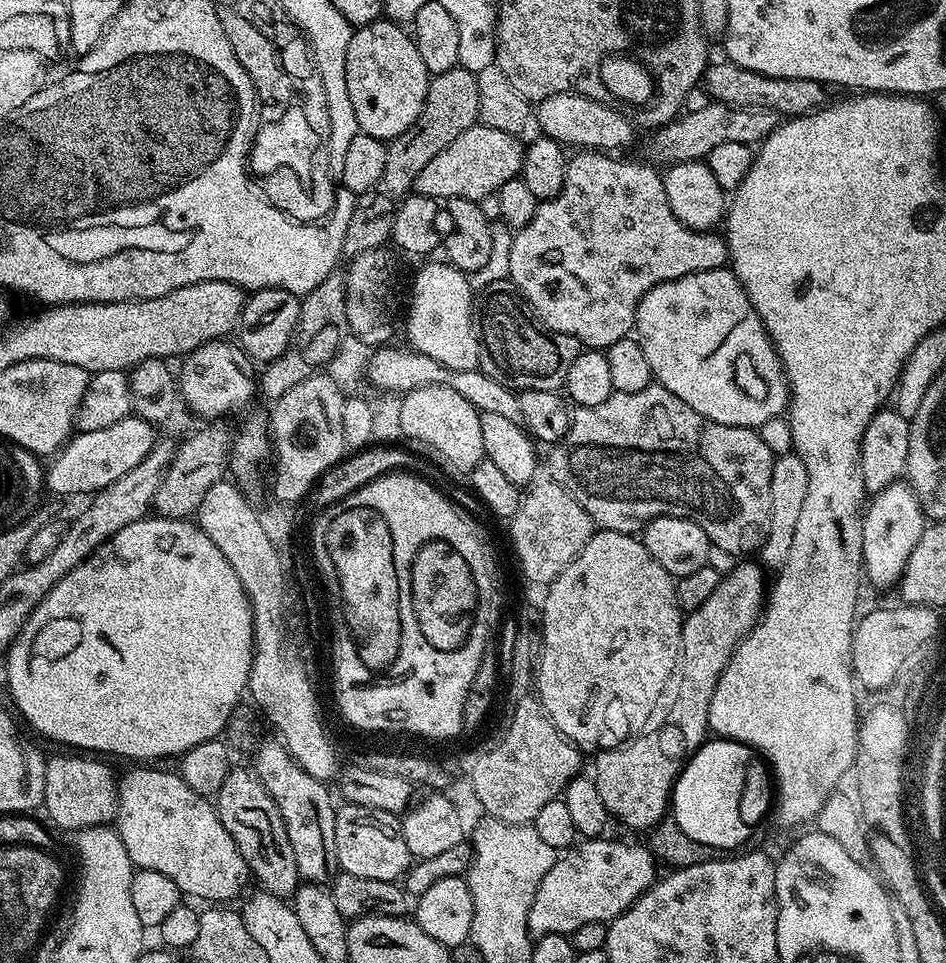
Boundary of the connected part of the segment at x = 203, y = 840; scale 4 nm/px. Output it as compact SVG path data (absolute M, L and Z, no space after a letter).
M136 766L133 772L121 775L116 793L115 832L120 835L122 845L137 869L158 870L158 874L166 874L170 882L180 888L185 897L197 896L204 902L232 902L232 899L250 884L248 863L242 858L238 846L234 846L234 838L222 826L220 816L216 812L215 803L207 796L199 796L190 786L186 786L184 777L179 771L163 772L156 766Z

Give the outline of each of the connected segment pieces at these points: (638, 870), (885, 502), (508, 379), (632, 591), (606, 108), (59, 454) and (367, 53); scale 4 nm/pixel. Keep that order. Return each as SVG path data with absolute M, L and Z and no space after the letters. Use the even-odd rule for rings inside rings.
M581 839L557 857L538 886L529 916L564 916L562 932L568 934L583 923L615 920L653 886L658 862L649 847L604 839Z
M897 482L886 486L886 490L875 493L867 501L862 513L862 565L863 575L872 584L884 588L887 584L895 585L903 575L906 562L918 546L918 538L922 538L926 527L926 517L918 498L912 492L912 485Z
M511 279L483 285L474 300L474 323L480 337L480 371L517 393L563 389L564 379L582 350L576 339L546 327Z
M603 530L593 531L590 542L576 555L574 562L562 570L551 584L547 585L542 603L542 643L540 646L540 658L536 665L536 678L534 681L534 692L544 707L544 713L552 720L553 726L571 743L580 749L581 753L599 754L618 748L622 744L627 744L629 740L641 735L645 731L644 723L652 716L652 711L656 708L656 703L660 700L660 695L664 692L664 687L668 684L668 679L673 679L678 668L680 659L680 631L684 625L682 613L678 606L676 597L676 580L666 569L658 566L646 550L643 539L627 532L606 532Z
M563 92L539 101L534 108L534 120L540 123L540 132L562 146L573 144L576 150L620 150L632 140L632 124L620 112L615 112L604 100L595 100L582 94Z
M135 414L122 418L122 422L114 422L114 426L106 426L106 430L76 432L51 457L52 465L48 468L49 490L56 496L87 497L110 486L110 482L118 482L122 474L134 470L134 466L138 466L138 462L142 462L142 458L150 454L154 443L152 432L153 425Z
M377 18L371 20L368 24L359 25L353 31L350 38L350 46L346 46L346 90L350 90L350 103L354 105L354 118L358 118L358 126L360 132L366 136L373 136L382 141L390 141L398 134L402 134L414 122L414 118L418 118L418 114L424 105L426 98L426 90L428 89L428 82L430 73L426 70L426 62L422 62L422 54L418 54L418 46L416 41L412 39L411 35L401 25L397 24L395 20L387 18Z

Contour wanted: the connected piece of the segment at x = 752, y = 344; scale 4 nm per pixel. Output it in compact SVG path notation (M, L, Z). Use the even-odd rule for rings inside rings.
M725 266L714 270L706 270L705 272L686 274L677 280L662 282L658 286L654 286L638 302L634 332L642 346L642 354L646 354L646 362L650 362L653 381L661 384L666 390L670 390L670 394L682 398L682 402L686 402L686 406L690 406L690 410L698 410L698 414L702 414L708 420L713 420L726 426L742 426L743 428L760 430L763 429L762 426L767 420L772 420L775 416L783 417L785 415L790 403L790 393L788 390L788 378L784 374L780 356L776 353L776 348L772 344L772 339L768 336L768 331L764 329L762 318L758 318L750 298L742 290L742 286L738 282L738 278L732 273L731 267Z

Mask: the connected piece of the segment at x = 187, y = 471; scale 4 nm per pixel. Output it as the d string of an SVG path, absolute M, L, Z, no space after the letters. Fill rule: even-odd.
M208 422L179 443L176 459L164 474L164 481L158 486L154 508L161 517L169 520L183 520L195 513L199 500L206 496L206 490L219 480L225 479L230 464L230 437L220 422Z

